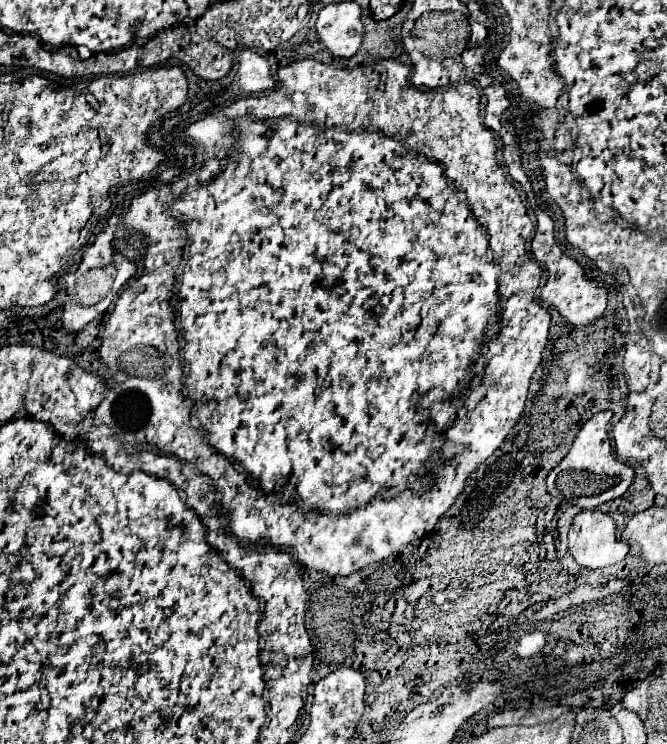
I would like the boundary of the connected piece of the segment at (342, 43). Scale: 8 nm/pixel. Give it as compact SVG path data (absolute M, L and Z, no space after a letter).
M330 3L316 21L318 41L336 57L352 57L362 43L360 7L356 3Z

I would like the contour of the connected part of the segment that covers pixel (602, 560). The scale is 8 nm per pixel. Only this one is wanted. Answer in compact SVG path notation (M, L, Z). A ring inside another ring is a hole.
M580 511L574 517L568 531L568 551L580 567L602 569L602 567L620 563L628 553L628 545L622 543L620 537L616 535L616 525L610 515L602 511Z

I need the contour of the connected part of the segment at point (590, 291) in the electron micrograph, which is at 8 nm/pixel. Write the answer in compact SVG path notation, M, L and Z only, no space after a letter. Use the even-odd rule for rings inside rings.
M538 219L536 235L532 239L532 255L536 263L540 263L542 269L548 273L548 281L542 287L540 301L556 309L558 315L574 329L594 325L606 309L606 289L596 287L590 279L586 279L582 267L572 257L562 255L562 251L558 251L558 243L554 243L554 235L550 235L550 219Z

